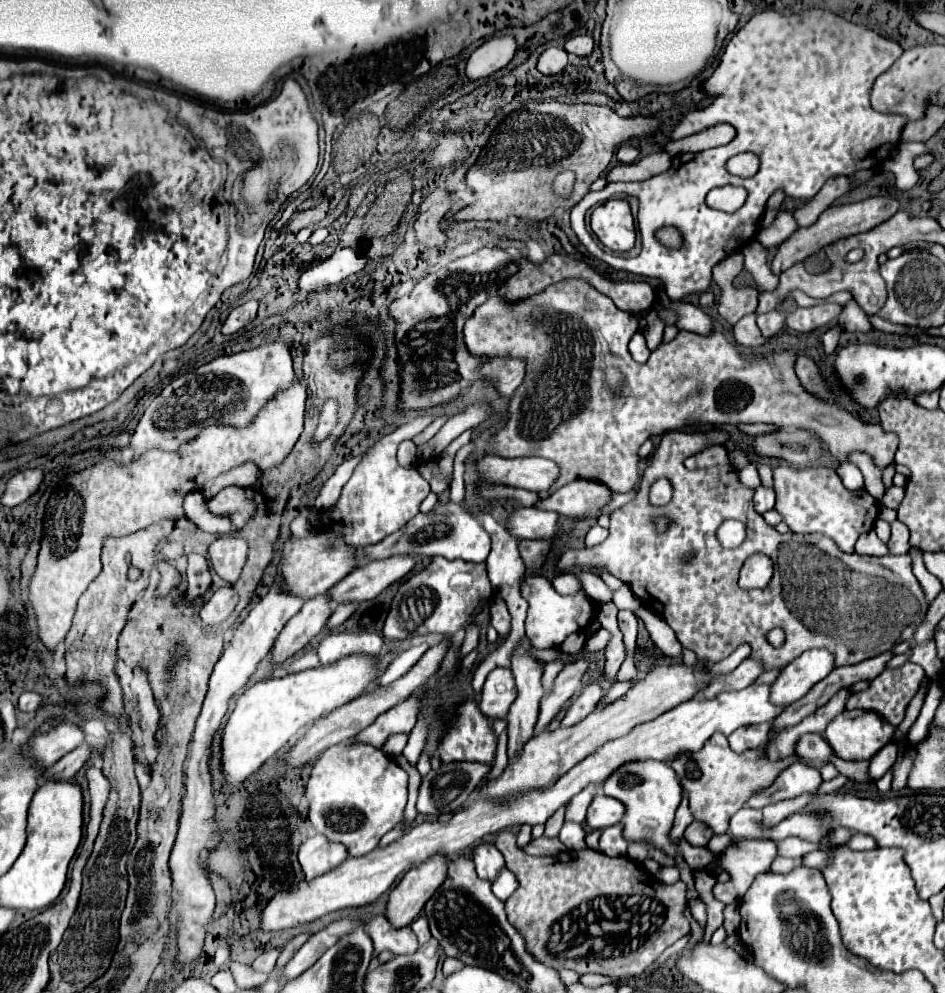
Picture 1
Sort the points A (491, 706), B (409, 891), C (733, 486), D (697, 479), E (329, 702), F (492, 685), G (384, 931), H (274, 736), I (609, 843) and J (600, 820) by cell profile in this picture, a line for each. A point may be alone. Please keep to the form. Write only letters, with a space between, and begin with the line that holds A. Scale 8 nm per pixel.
A F
B
C D
E H
G
I
J

